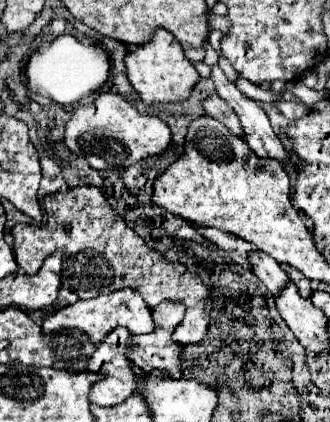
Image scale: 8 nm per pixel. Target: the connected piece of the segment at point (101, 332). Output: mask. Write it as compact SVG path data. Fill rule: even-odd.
M130 288L116 290L106 296L96 296L92 300L78 300L76 304L70 304L52 316L48 316L42 324L42 332L58 332L58 330L80 330L84 332L94 344L106 336L106 332L114 330L116 326L124 326L130 330L130 334L148 334L154 330L154 322L150 320L150 308L142 300L142 296Z

